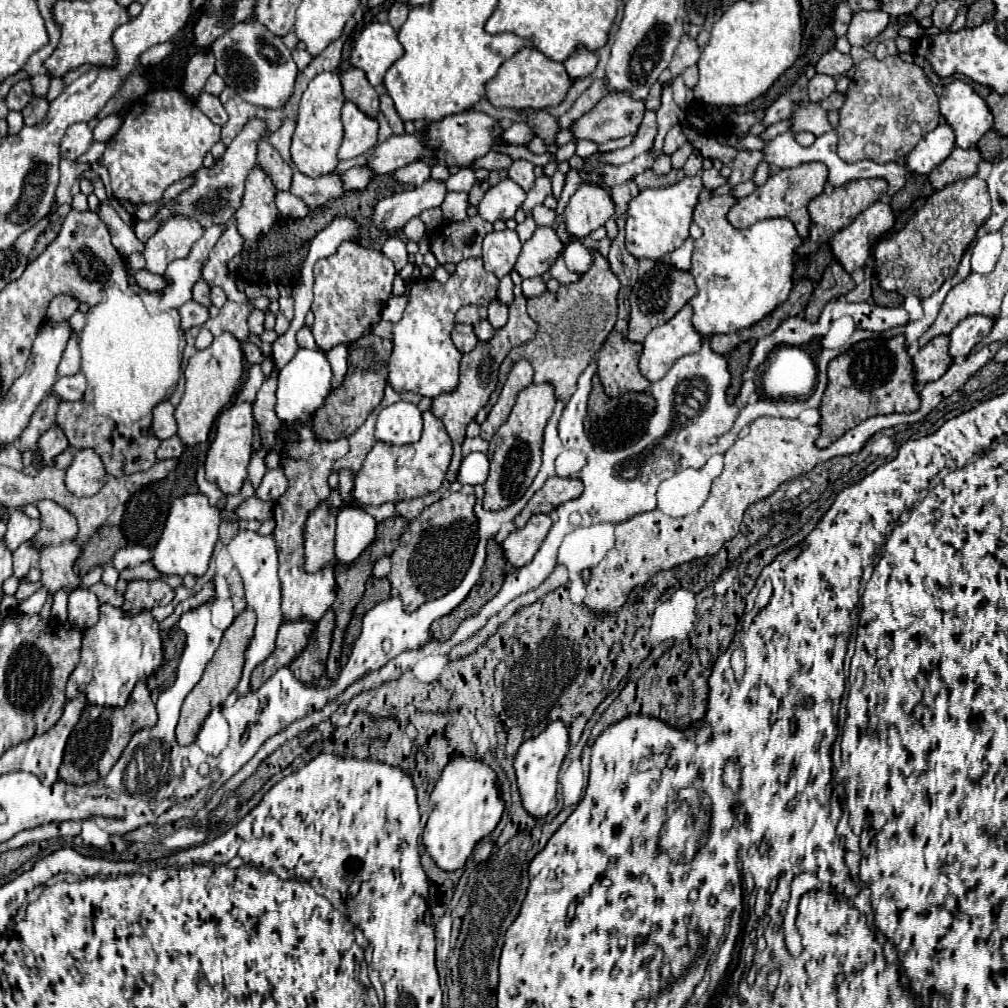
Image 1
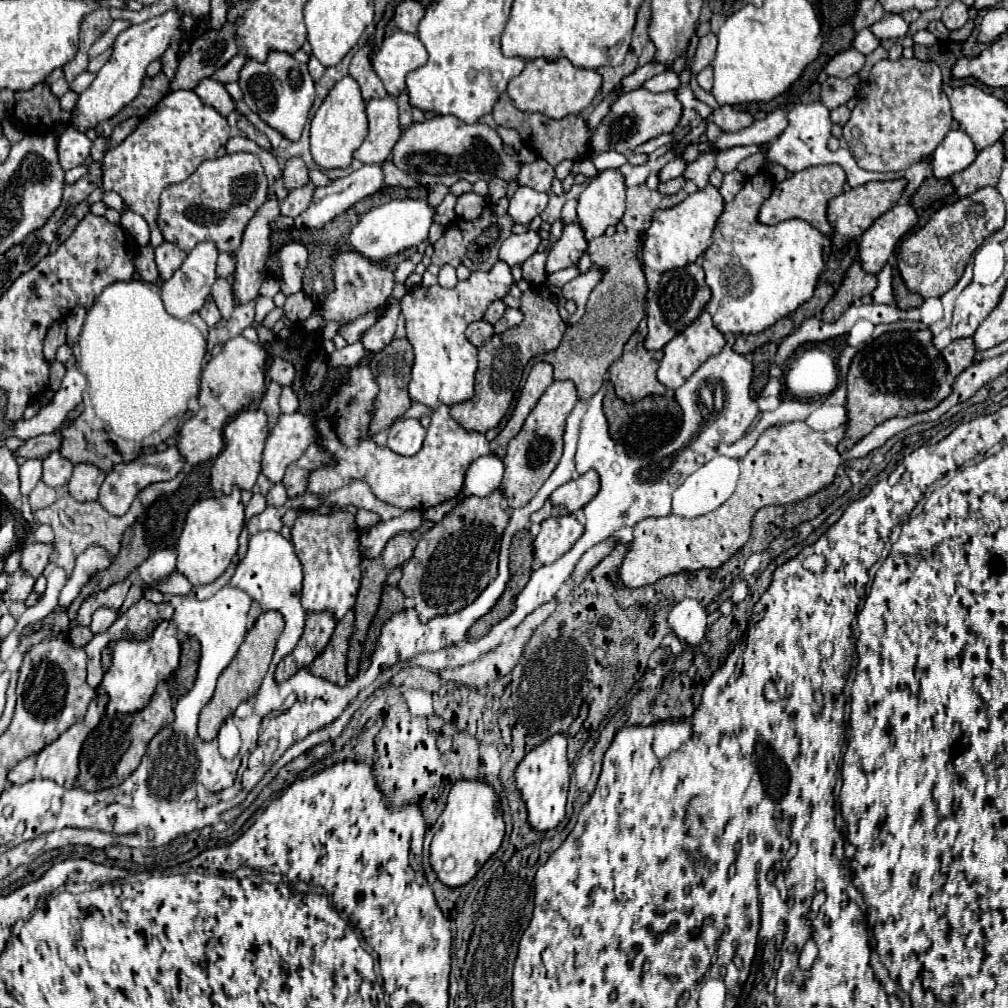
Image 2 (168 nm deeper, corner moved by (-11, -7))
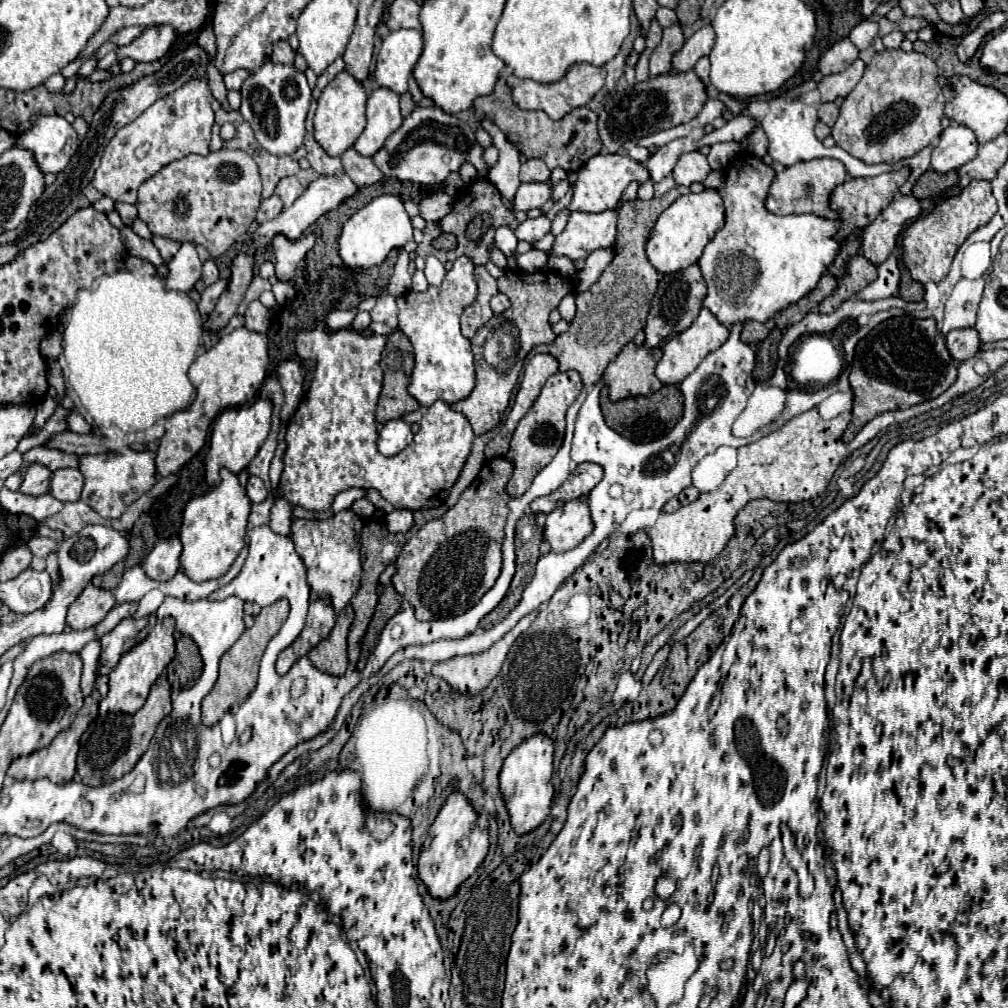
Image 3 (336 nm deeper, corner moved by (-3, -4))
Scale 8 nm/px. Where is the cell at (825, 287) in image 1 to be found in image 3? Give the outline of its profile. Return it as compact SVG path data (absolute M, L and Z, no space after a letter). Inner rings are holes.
M854 256L848 262L846 274L838 282L838 288L828 298L824 298L824 302L820 302L820 312L822 314L830 314L844 300L848 300L850 296L858 294L864 286L868 286L872 280L876 280L876 276L878 276L876 274L876 266L872 262L868 262L864 256Z

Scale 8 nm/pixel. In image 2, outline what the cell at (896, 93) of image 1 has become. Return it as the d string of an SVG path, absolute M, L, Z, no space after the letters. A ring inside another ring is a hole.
M900 57L896 61L890 61L890 59L878 61L872 67L870 77L862 81L856 101L858 101L856 107L852 109L852 115L842 129L844 129L844 139L848 143L850 153L854 155L856 163L866 171L908 169L910 165L922 161L924 157L930 157L952 125L950 101L942 91L942 73L934 61L920 61L914 57L912 59Z

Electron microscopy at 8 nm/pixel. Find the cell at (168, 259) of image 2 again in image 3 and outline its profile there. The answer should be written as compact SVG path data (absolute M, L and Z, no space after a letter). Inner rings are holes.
M124 226L120 232L122 232L124 246L126 246L126 250L128 250L130 256L136 256L136 258L148 260L148 262L152 262L156 268L164 264L164 260L162 260L158 248L156 248L150 240L144 240L144 238L136 236L128 226Z

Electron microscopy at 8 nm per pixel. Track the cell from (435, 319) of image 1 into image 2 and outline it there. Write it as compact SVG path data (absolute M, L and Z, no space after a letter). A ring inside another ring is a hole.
M498 259L488 273L474 271L466 281L458 281L454 289L420 285L406 291L406 295L400 299L400 307L406 319L406 337L414 347L412 381L408 385L412 401L436 409L442 403L454 405L474 397L478 349L466 339L464 331L472 321L482 319L488 305L496 299L502 299L512 283L514 279L510 275L510 267Z

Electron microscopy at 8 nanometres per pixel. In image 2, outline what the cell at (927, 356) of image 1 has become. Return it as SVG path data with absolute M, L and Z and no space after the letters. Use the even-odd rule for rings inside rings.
M964 337L964 339L954 339L944 351L942 351L946 363L948 363L948 373L952 377L958 377L964 369L968 369L974 363L974 355L976 355L976 345L972 341L972 337Z

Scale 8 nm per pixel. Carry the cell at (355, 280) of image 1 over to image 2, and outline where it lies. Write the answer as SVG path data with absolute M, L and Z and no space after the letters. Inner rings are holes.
M346 251L336 257L334 283L336 283L336 289L328 295L326 303L322 305L322 317L326 321L346 323L346 321L358 319L360 315L380 307L382 303L386 303L386 299L390 297L390 293L394 289L394 273L378 267L376 263L358 255L356 251Z

